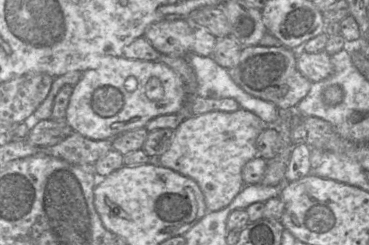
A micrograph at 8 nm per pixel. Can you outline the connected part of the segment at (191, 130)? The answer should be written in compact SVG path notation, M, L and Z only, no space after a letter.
M241 107L233 112L210 111L190 115L174 130L169 148L160 155L160 165L193 179L204 195L208 212L221 210L245 186L242 169L258 155L256 141L266 127L259 116Z

